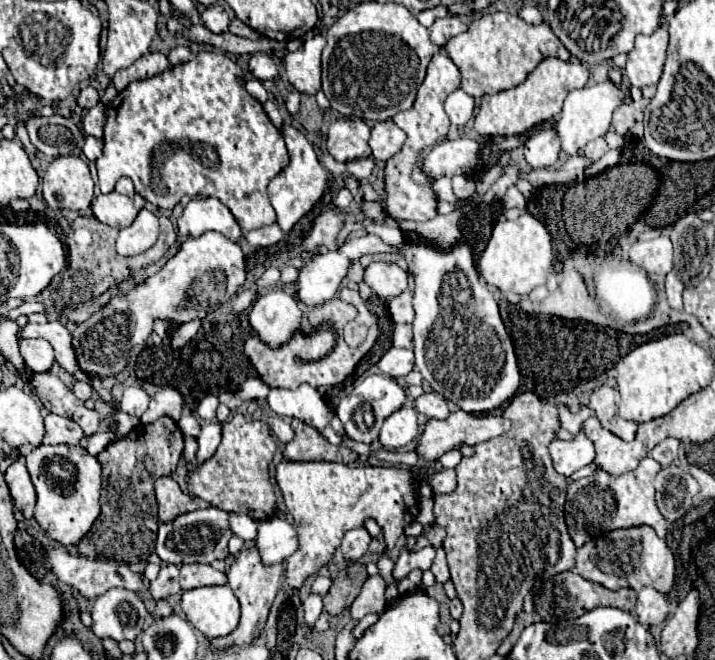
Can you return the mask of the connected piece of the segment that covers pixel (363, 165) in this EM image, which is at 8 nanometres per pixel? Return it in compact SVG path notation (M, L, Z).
M356 159L356 161L350 161L350 163L348 163L348 171L350 171L350 175L354 175L354 177L360 179L360 181L368 179L374 167L376 167L374 159Z

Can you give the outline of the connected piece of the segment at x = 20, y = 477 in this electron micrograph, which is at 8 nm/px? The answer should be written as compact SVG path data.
M18 459L18 463L12 463L6 469L4 481L8 485L8 491L10 491L14 505L22 511L22 515L26 519L32 519L34 517L34 505L36 505L36 491L34 491L34 485L30 481L30 475L26 471L24 459Z

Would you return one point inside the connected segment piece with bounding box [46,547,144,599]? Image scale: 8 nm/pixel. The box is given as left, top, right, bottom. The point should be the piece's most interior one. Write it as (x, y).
(90, 576)

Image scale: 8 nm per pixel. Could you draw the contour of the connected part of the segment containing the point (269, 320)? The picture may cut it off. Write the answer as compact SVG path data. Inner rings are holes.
M270 291L260 295L250 311L250 325L270 347L284 345L300 329L302 311L292 295Z

